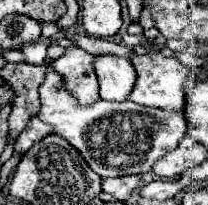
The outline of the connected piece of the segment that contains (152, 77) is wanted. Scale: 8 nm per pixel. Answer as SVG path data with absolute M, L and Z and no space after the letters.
M160 51L150 55L134 55L132 65L138 73L138 83L130 95L130 101L144 107L164 107L164 109L184 109L186 103L186 79L192 71L178 61L178 57L164 57Z

